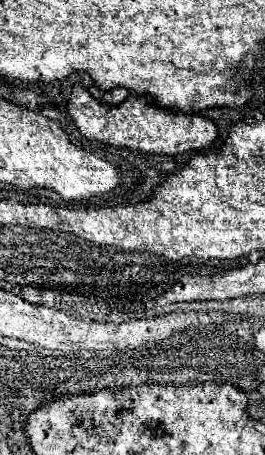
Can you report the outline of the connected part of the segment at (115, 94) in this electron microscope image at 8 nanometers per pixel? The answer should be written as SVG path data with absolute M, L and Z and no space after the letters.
M92 84L88 90L90 90L98 100L104 100L104 102L110 102L110 104L120 104L120 102L128 96L128 90L122 88L122 86L120 86L120 88L112 88L110 92L102 92L96 84Z

